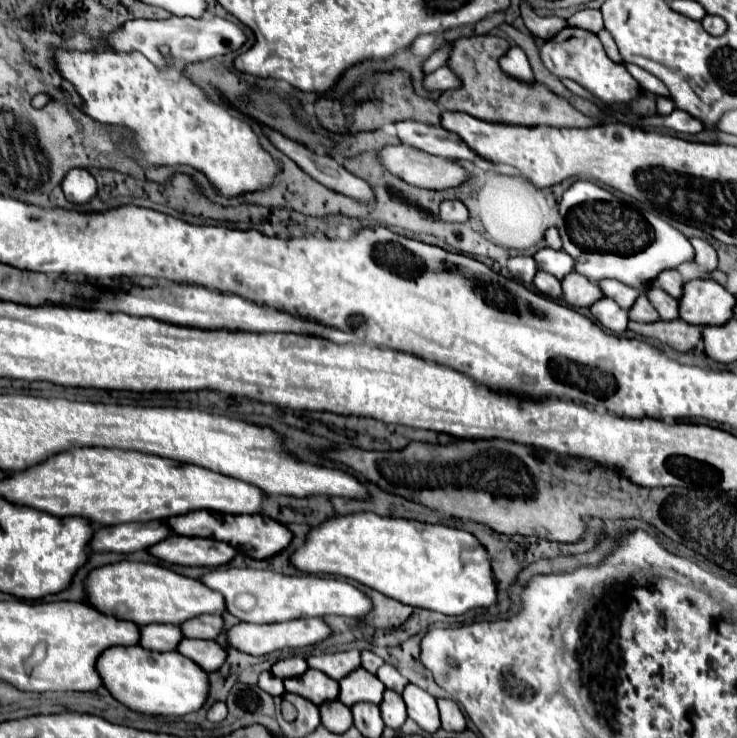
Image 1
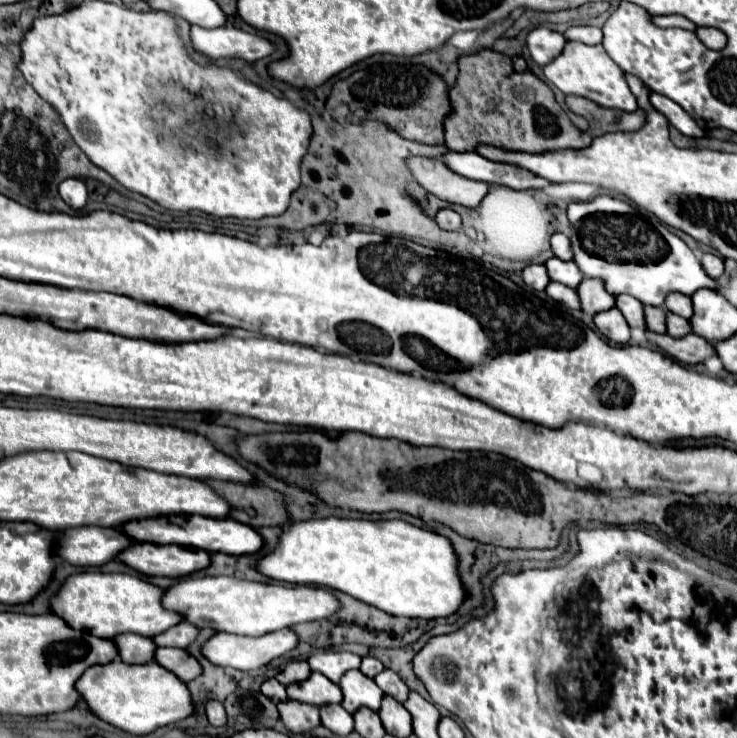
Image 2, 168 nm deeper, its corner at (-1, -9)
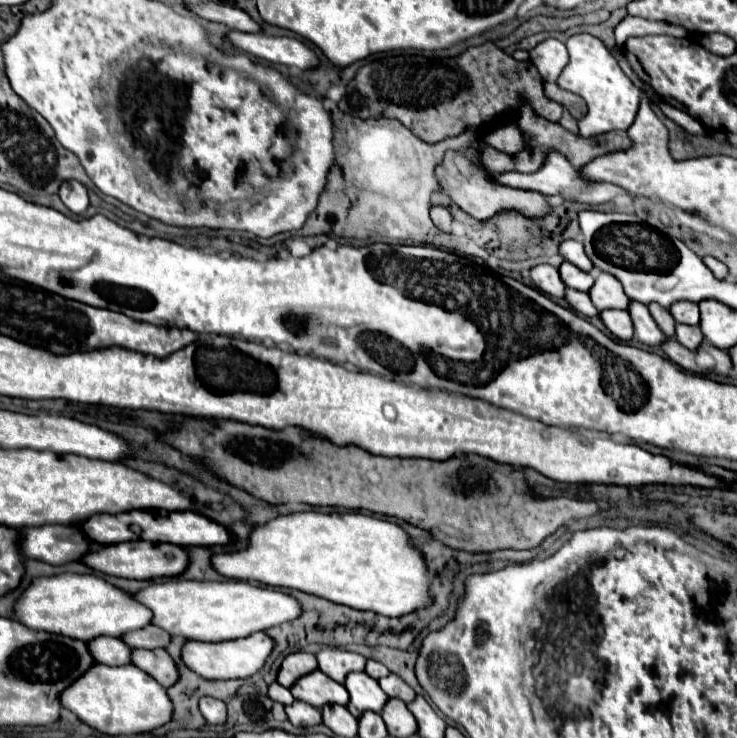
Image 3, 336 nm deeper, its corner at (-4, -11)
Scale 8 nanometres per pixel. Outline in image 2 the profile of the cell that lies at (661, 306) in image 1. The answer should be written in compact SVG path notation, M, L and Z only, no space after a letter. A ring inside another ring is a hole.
M665 310L665 320L667 320L667 334L673 336L673 338L681 338L683 334L691 332L689 320L679 318L677 314L671 314L669 310Z

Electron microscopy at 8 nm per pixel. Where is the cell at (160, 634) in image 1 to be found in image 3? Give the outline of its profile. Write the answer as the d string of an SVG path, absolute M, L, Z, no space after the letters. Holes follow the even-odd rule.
M98 636L92 642L88 642L90 654L94 656L94 662L106 664L106 666L126 666L130 664L130 648L120 640L112 636Z

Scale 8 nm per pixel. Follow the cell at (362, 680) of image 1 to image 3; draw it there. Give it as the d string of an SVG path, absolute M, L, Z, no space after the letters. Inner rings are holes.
M366 672L348 674L344 686L350 692L348 710L356 718L360 718L362 712L366 712L366 710L380 712L388 700L388 696L380 688L380 684L374 678L370 678Z

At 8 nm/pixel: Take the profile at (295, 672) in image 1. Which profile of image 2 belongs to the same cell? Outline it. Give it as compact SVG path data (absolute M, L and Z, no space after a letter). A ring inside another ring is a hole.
M293 660L283 668L283 672L277 674L277 680L283 686L289 686L289 684L295 684L295 682L303 682L309 674L311 674L311 670L309 670L309 664L305 660L301 660L301 662Z

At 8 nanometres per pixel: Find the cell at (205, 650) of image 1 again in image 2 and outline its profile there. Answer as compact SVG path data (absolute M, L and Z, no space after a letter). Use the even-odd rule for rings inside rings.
M157 648L155 662L177 674L183 682L191 682L197 678L197 674L203 674L203 668L197 658L193 658L183 648Z

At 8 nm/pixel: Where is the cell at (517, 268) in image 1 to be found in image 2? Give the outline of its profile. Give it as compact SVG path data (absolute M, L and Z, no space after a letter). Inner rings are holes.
M527 264L523 268L523 282L533 290L545 290L549 284L549 276L543 264Z

